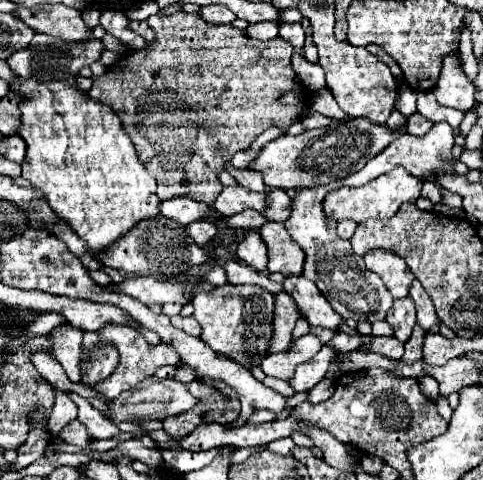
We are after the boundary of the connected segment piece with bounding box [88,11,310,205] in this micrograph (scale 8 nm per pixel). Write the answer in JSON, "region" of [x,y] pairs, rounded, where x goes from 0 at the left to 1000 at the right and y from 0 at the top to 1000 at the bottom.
{"region":[[[381,23],[340,35],[315,31],[306,35],[306,52],[323,69],[323,81],[294,106],[253,115],[244,135],[224,140],[215,156],[190,160],[195,177],[182,194],[248,235],[253,265],[273,290],[286,331],[327,377],[331,419],[393,410],[439,427],[460,394],[451,360],[464,344],[476,340],[493,315],[513,310],[518,298],[563,260],[563,252],[596,260],[625,240],[584,231],[571,202],[596,185],[621,185],[634,206],[642,198],[600,135],[605,94],[580,77],[563,85],[530,85],[480,52],[431,48],[410,27]]]}

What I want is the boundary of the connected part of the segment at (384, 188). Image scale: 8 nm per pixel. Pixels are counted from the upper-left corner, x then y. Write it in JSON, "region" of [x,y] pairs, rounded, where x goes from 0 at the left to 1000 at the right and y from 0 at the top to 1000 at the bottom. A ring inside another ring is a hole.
{"region":[[[820,348],[807,360],[795,360],[749,390],[737,390],[737,394],[704,390],[683,398],[671,415],[671,448],[692,460],[729,456],[737,465],[754,465],[758,456],[816,452],[832,423],[861,419],[870,410],[870,394],[874,394],[874,377],[865,369],[853,369],[853,360],[845,360],[836,348]]]}

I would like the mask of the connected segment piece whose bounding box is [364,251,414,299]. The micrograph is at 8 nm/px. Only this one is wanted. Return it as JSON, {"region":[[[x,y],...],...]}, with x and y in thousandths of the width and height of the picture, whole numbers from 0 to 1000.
{"region":[[[770,523],[754,535],[754,544],[766,565],[787,573],[787,581],[795,585],[799,602],[812,610],[816,623],[845,619],[857,573],[828,535],[803,523]]]}

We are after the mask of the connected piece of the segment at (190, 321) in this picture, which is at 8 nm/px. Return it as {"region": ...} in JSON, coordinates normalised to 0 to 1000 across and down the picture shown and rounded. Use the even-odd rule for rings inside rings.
{"region":[[[360,656],[360,660],[352,660],[352,669],[356,669],[356,677],[373,681],[373,685],[377,685],[377,690],[385,690],[389,698],[410,702],[410,698],[418,694],[418,685],[414,685],[414,677],[410,677],[410,669],[406,669],[402,660],[377,660],[377,656]]]}

